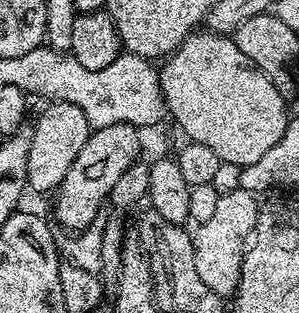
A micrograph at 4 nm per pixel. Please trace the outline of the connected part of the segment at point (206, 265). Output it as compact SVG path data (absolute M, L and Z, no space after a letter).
M233 189L223 190L216 201L216 214L208 221L197 224L193 232L194 252L196 253L196 270L204 280L204 285L212 293L223 297L235 294L240 285L242 266L247 246L254 234L260 199L255 192Z

